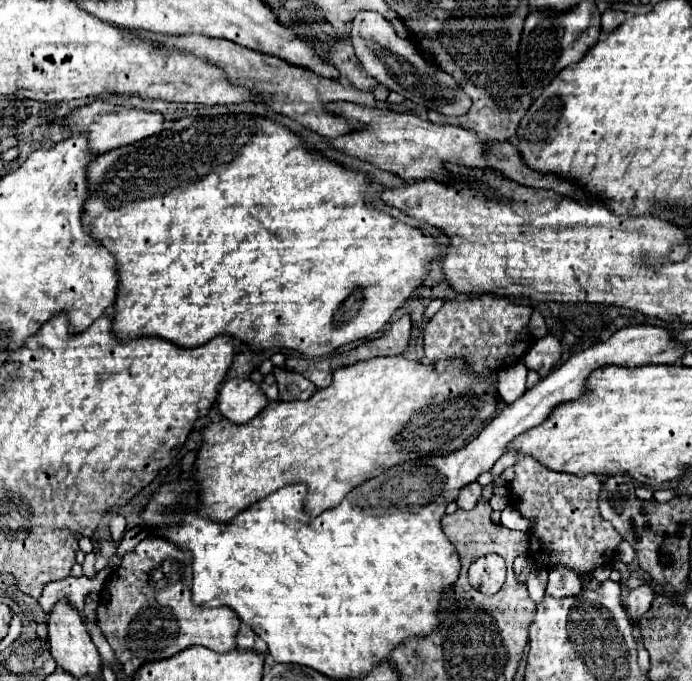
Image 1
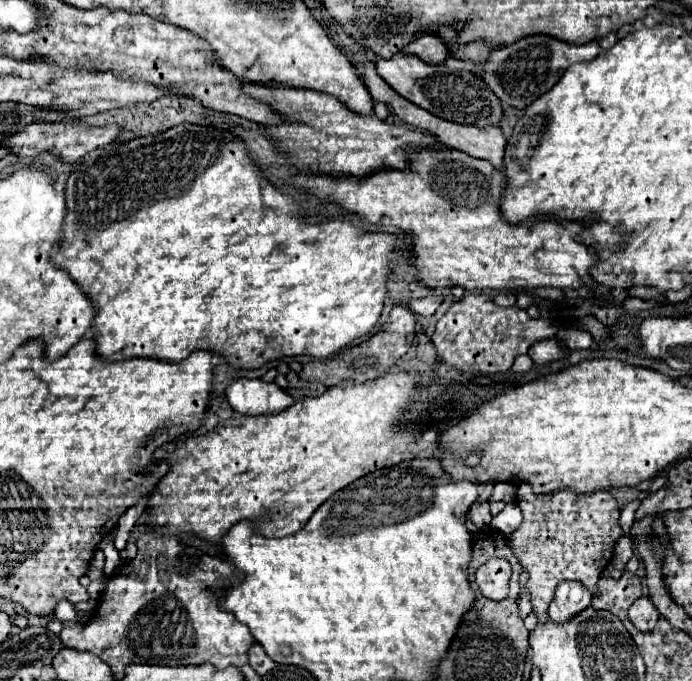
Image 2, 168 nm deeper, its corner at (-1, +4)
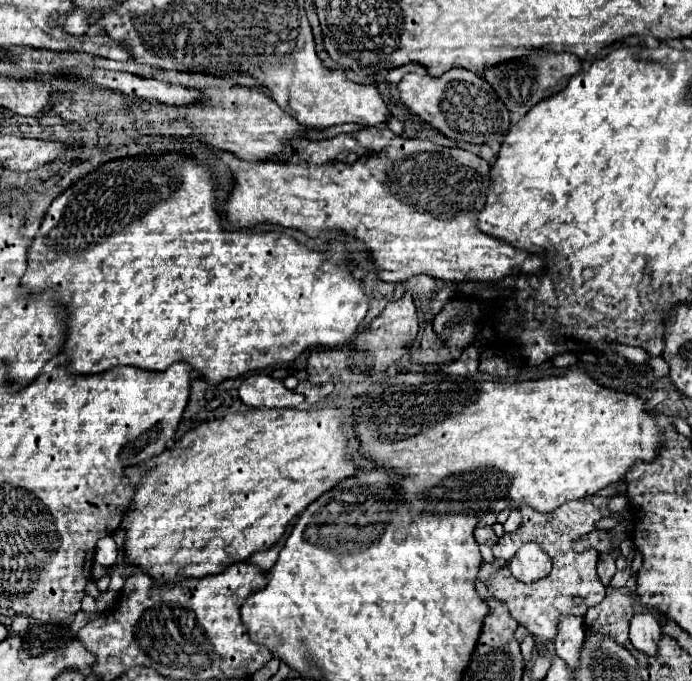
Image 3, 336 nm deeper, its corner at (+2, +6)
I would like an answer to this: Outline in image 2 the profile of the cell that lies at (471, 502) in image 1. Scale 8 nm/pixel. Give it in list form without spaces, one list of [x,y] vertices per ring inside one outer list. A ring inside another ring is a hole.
[[[475,504],[475,506],[471,506],[471,510],[469,510],[469,518],[471,518],[471,522],[473,522],[479,530],[489,528],[489,524],[491,524],[489,504]]]

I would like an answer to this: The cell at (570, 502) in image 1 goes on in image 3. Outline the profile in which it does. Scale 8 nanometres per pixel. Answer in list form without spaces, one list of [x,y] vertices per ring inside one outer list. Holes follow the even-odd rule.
[[[580,498],[580,500],[566,502],[560,508],[546,512],[546,514],[530,510],[528,504],[522,504],[520,514],[522,514],[520,528],[516,532],[510,532],[510,534],[504,534],[502,538],[498,538],[498,542],[492,546],[494,556],[510,560],[520,550],[520,546],[524,546],[526,542],[536,542],[552,558],[552,570],[548,576],[544,576],[532,584],[518,584],[516,580],[508,580],[502,594],[490,594],[490,596],[500,600],[502,604],[506,604],[512,618],[516,622],[520,622],[530,634],[544,638],[544,640],[552,640],[556,634],[558,618],[562,614],[584,616],[590,606],[600,604],[602,598],[606,596],[604,584],[598,580],[598,574],[596,574],[598,552],[594,548],[588,548],[586,552],[574,550],[576,542],[580,542],[584,536],[588,536],[592,530],[596,530],[596,522],[602,518],[602,512],[590,500]],[[576,596],[584,602],[574,604]]]

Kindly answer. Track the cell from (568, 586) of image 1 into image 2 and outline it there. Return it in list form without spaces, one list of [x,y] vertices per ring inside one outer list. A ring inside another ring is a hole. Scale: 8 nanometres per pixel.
[[[561,582],[555,598],[549,606],[549,618],[553,622],[565,622],[591,606],[591,594],[579,582]]]

